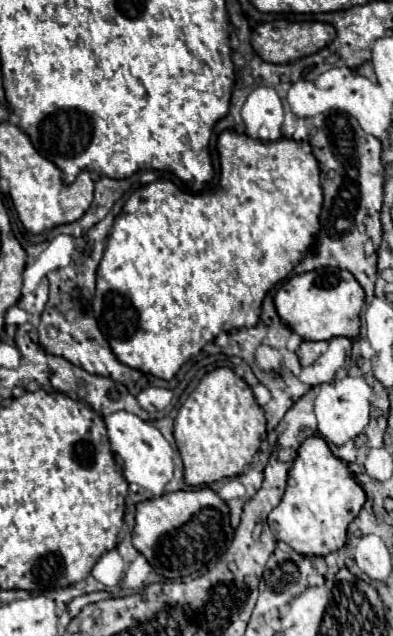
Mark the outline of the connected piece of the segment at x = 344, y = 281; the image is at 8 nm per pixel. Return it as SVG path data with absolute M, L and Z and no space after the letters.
M321 269L293 275L275 295L275 309L283 323L305 341L329 341L333 337L357 337L365 291L343 269Z

